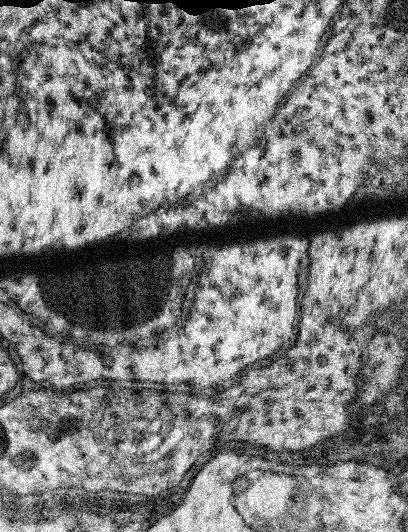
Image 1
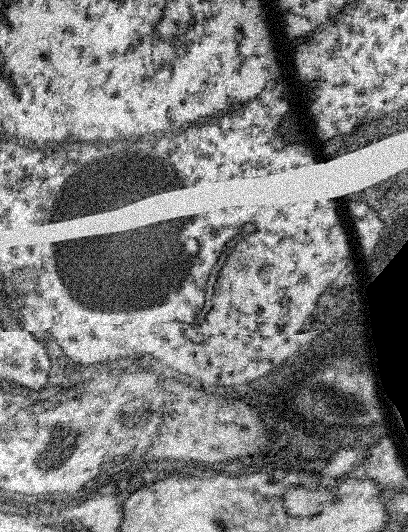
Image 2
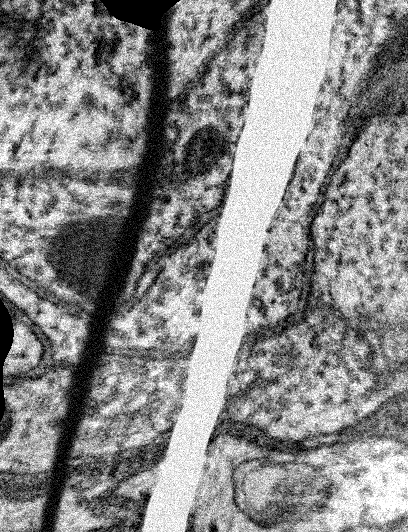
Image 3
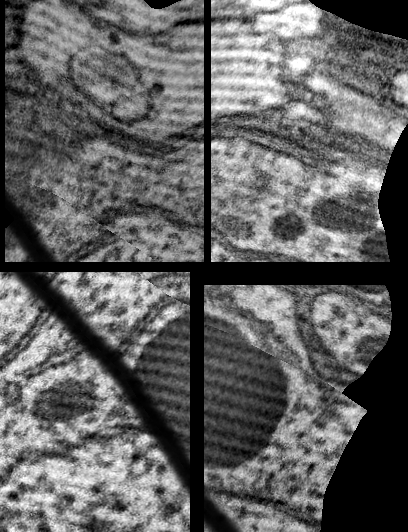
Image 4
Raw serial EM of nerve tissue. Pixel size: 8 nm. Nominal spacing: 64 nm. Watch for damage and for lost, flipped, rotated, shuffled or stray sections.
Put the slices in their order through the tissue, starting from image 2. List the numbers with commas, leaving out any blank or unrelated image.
2, 4, 1, 3

